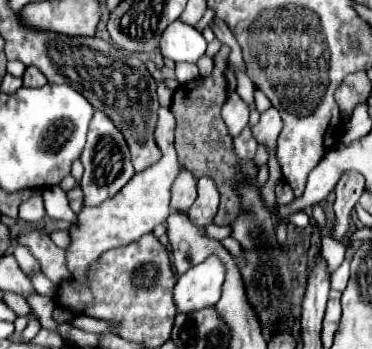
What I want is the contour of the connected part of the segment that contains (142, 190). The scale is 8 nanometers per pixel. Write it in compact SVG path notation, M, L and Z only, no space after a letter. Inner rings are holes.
M159 107L159 121L157 121L154 137L157 141L157 147L163 153L161 161L157 161L155 165L147 167L141 173L135 173L131 177L131 183L127 183L127 187L123 187L123 191L119 191L119 195L115 195L115 199L107 199L107 203L101 203L99 207L85 205L77 213L77 223L69 227L71 243L65 251L65 259L67 259L67 269L81 283L85 279L89 265L101 253L105 253L113 247L123 247L123 245L137 241L141 235L151 233L155 225L165 223L165 219L169 217L169 213L171 213L171 209L169 209L171 191L169 189L179 173L179 161L177 161L174 147L175 128L176 120L170 108Z

